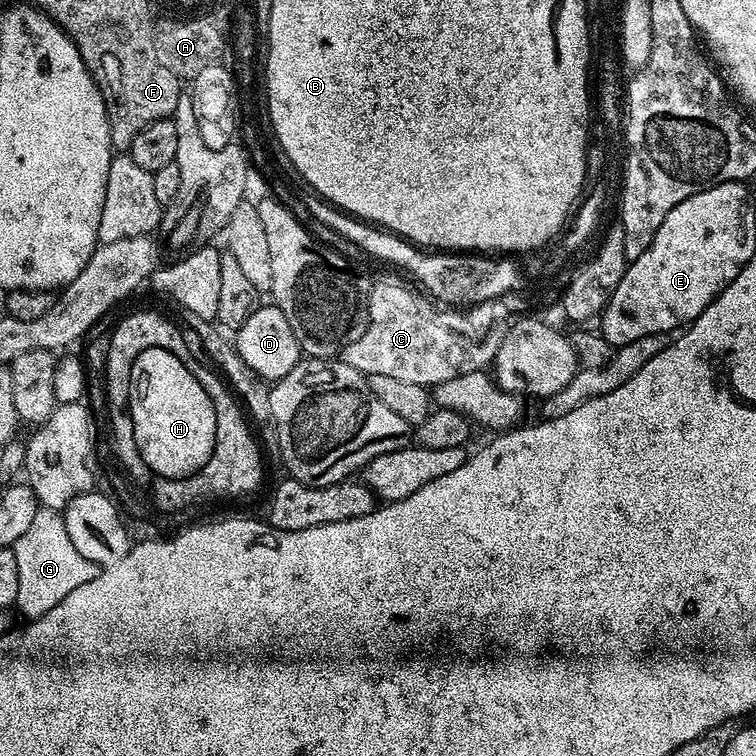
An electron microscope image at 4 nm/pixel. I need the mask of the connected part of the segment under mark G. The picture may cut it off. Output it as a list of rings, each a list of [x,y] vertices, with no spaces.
[[[40,507],[38,514],[34,514],[31,526],[22,533],[22,538],[18,538],[11,550],[18,562],[18,596],[15,607],[20,608],[21,614],[28,620],[37,620],[46,614],[46,610],[54,610],[54,606],[58,606],[66,594],[98,578],[101,570],[99,564],[90,562],[90,558],[84,557],[74,547],[64,517],[55,508]]]

